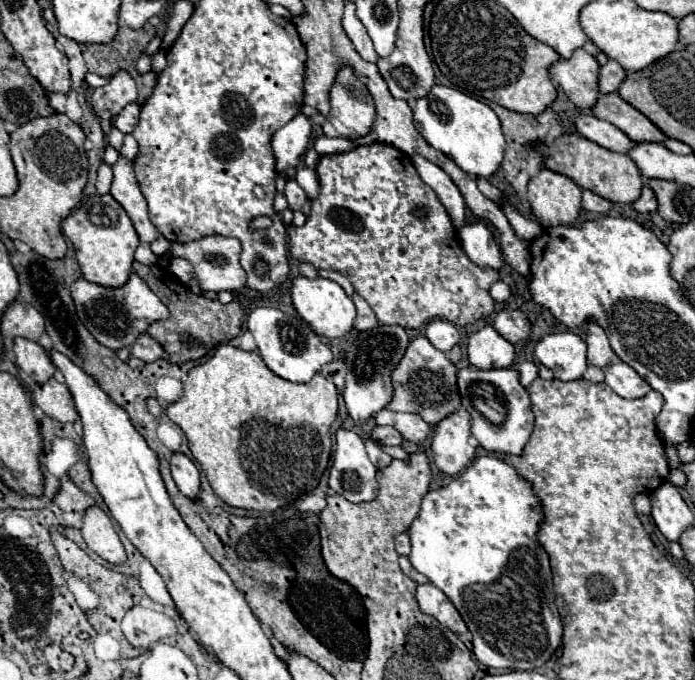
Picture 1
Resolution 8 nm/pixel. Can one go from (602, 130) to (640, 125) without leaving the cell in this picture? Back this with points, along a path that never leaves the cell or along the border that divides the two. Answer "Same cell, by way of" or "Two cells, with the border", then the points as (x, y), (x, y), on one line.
Two cells, with the border (589, 113), (593, 114), (597, 119), (613, 123), (636, 144)

